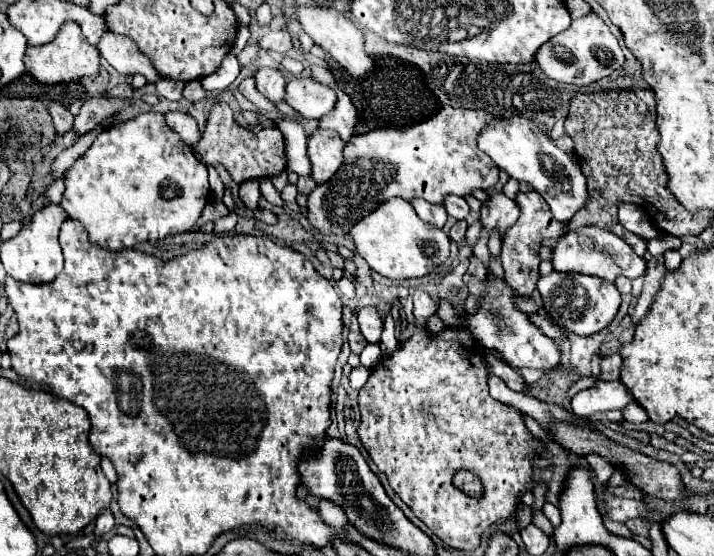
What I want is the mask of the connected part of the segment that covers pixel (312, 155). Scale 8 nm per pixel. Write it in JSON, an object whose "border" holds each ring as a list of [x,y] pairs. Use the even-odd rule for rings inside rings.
{"border":[[[315,130],[307,142],[307,156],[311,160],[311,178],[323,184],[343,164],[343,140],[333,130]]]}

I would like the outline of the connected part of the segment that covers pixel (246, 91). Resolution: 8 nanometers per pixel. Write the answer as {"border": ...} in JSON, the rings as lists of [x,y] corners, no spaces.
{"border":[[[253,76],[245,78],[245,80],[239,84],[239,92],[241,92],[247,100],[251,100],[251,102],[257,106],[257,110],[271,112],[271,114],[277,112],[277,108],[273,106],[273,102],[267,100],[267,98],[265,98],[257,88],[255,88],[255,78],[253,78]]]}

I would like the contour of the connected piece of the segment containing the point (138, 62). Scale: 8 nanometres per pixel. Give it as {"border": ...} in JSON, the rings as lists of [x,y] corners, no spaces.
{"border":[[[105,32],[103,38],[97,44],[101,56],[121,74],[133,76],[133,74],[143,74],[147,82],[157,82],[159,74],[155,74],[155,66],[147,62],[145,54],[135,46],[131,38],[123,38],[117,34]]]}

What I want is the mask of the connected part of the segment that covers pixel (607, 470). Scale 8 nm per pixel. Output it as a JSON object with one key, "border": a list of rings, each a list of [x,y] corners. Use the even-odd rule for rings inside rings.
{"border":[[[591,454],[591,456],[587,456],[585,460],[587,464],[591,466],[591,470],[595,472],[597,482],[599,482],[601,486],[605,486],[605,484],[609,482],[611,474],[613,474],[613,466],[611,466],[605,458],[601,458],[601,456],[597,456],[597,454]]]}

